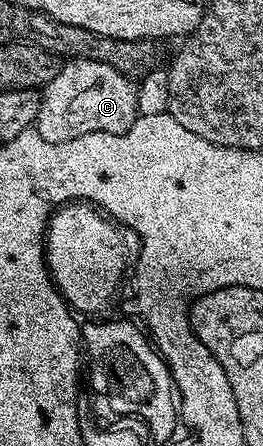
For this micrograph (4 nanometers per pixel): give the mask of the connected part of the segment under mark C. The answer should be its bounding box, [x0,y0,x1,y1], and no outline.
[36,58,140,142]

